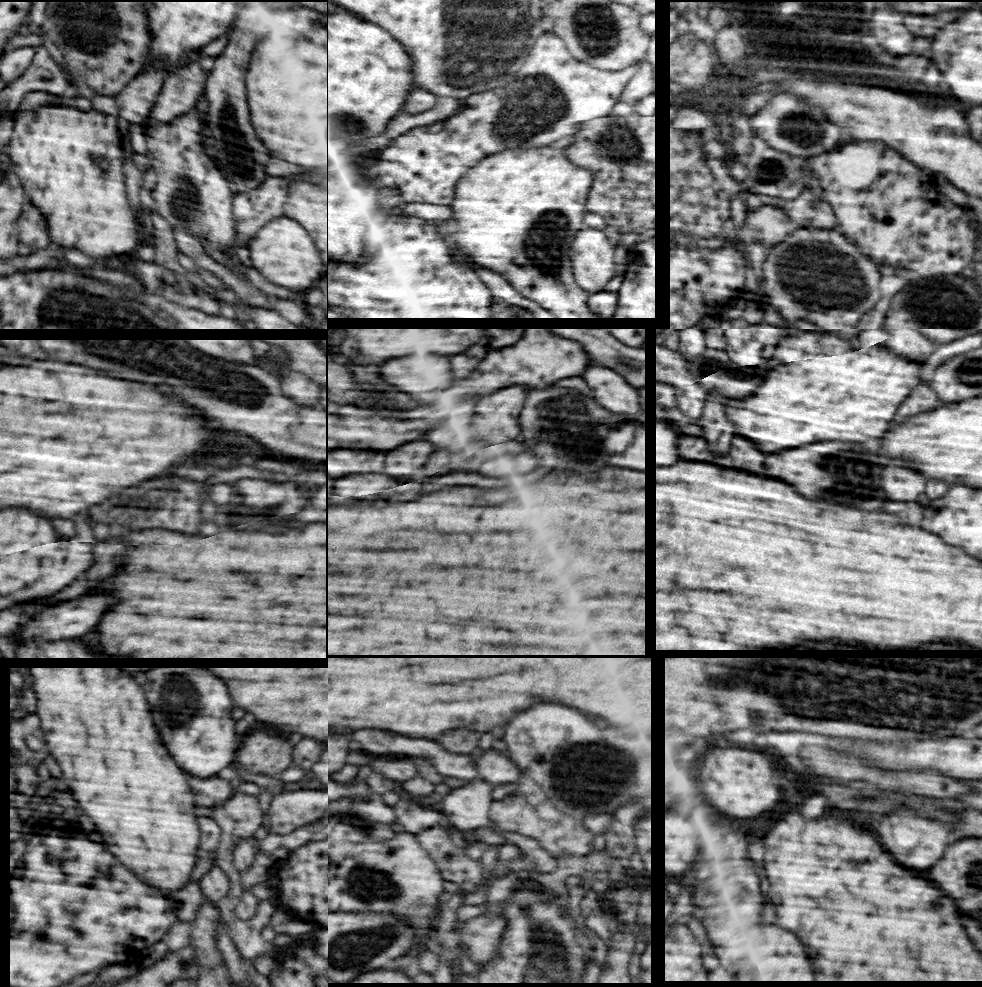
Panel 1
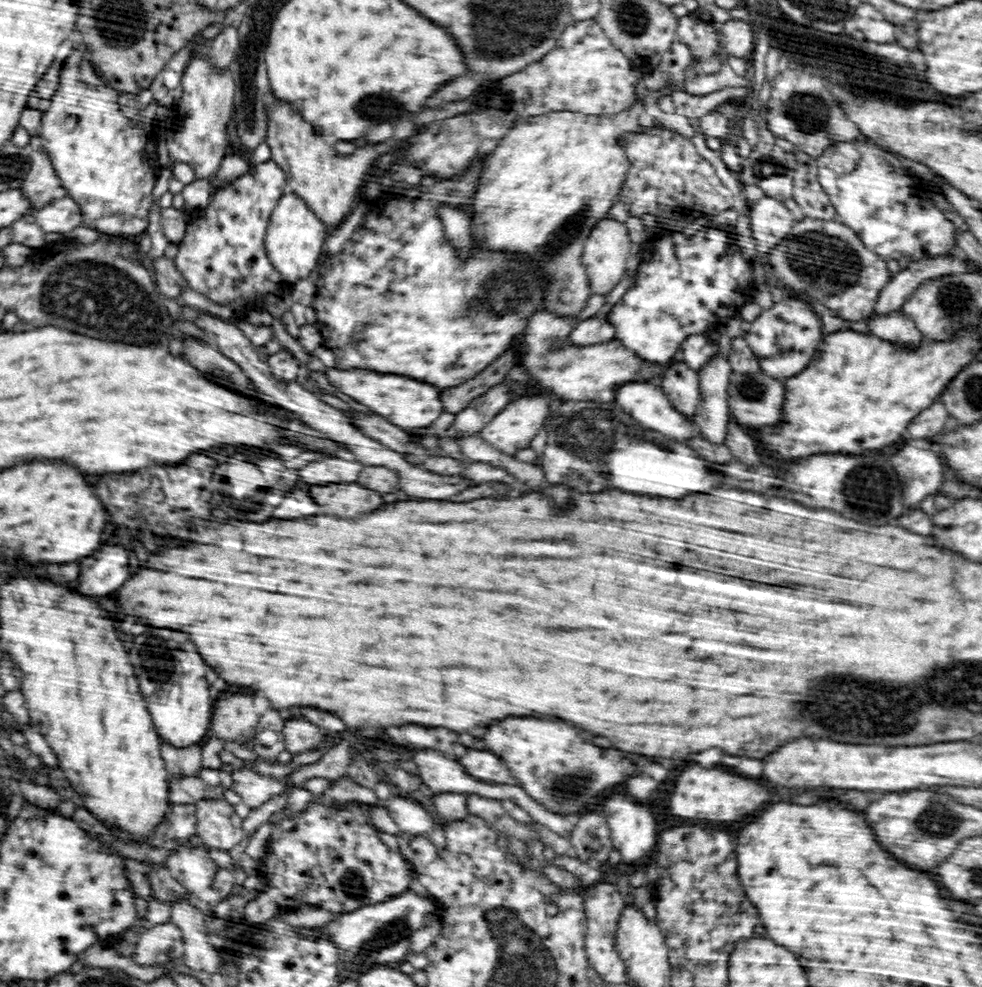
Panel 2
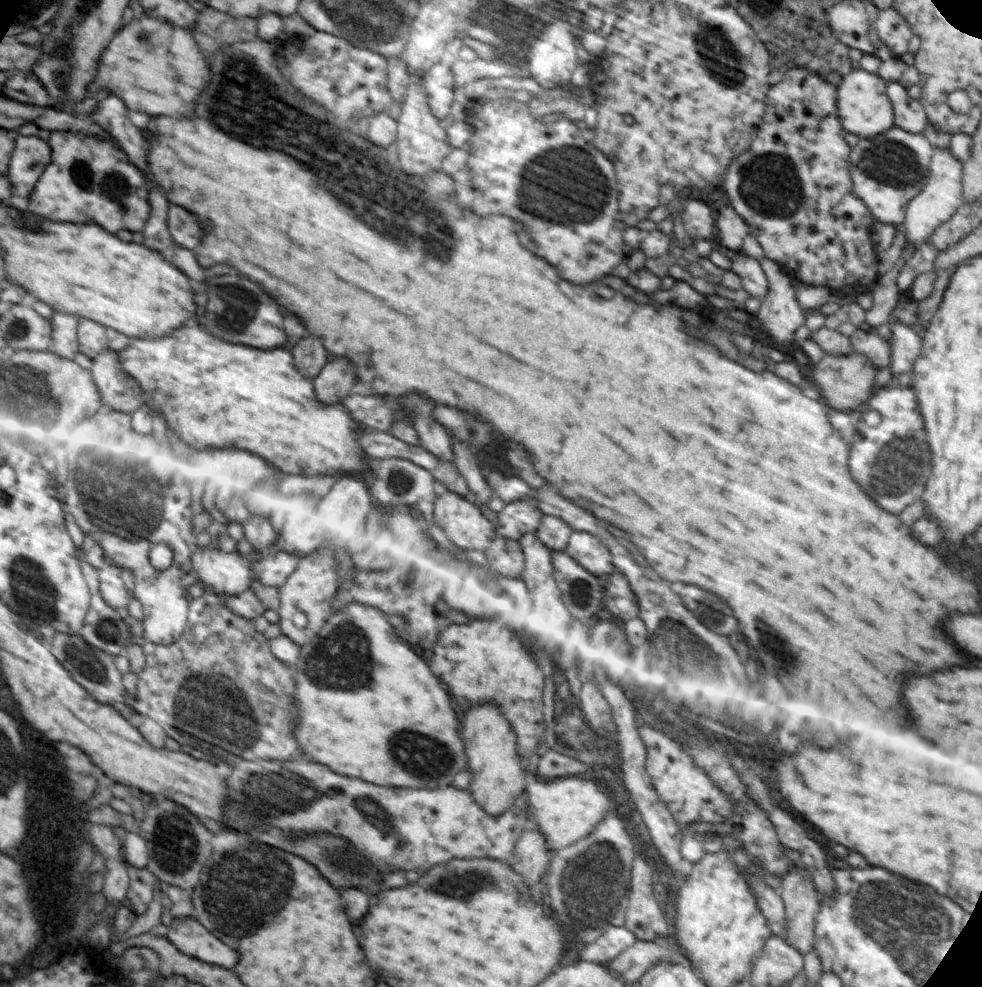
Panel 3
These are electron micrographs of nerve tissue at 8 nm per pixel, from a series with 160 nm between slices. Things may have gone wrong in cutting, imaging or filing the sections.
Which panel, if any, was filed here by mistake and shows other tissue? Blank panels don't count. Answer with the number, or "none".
none

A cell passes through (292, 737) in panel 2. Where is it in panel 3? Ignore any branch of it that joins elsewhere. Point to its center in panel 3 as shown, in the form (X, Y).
(780, 311)

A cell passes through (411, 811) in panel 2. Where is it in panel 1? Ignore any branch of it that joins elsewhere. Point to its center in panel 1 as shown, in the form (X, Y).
(415, 818)

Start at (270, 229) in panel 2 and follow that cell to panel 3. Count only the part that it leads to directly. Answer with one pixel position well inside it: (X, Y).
(565, 809)

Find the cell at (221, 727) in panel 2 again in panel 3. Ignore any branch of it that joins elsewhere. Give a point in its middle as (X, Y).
(848, 380)

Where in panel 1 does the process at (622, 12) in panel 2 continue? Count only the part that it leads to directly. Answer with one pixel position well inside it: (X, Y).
(607, 35)

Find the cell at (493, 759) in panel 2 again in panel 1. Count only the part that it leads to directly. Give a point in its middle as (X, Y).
(493, 767)

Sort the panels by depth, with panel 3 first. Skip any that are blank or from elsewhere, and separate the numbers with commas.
3, 1, 2

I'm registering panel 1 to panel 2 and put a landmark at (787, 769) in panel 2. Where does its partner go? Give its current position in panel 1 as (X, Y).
(797, 751)

